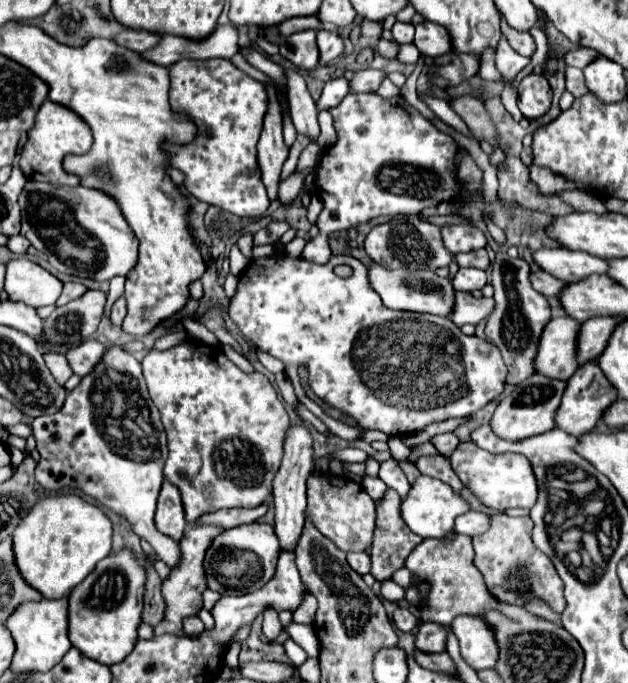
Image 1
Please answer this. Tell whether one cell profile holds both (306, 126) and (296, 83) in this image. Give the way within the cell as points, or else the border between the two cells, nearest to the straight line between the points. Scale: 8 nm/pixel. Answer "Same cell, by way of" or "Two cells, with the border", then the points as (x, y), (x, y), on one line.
Same cell, by way of (305, 109)

